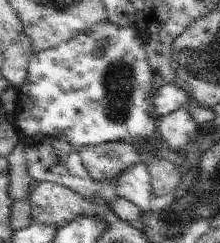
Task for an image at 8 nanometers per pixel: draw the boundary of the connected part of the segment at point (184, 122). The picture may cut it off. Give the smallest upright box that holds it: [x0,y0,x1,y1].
[158,102,198,151]

